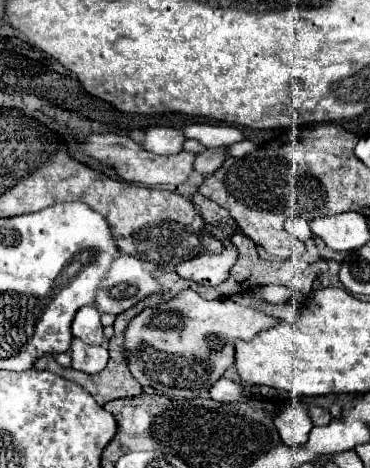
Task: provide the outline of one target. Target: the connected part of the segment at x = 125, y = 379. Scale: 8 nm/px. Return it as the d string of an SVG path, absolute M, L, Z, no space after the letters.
M162 292L162 294L154 294L154 296L148 296L146 300L140 300L134 308L130 308L130 310L126 310L126 312L122 312L122 314L116 316L116 322L114 322L116 334L114 334L114 338L110 338L110 348L108 348L108 350L110 350L110 362L108 362L106 370L102 370L100 374L96 374L96 376L88 376L88 374L82 374L82 372L72 370L72 368L62 368L60 364L56 364L54 356L44 356L44 358L40 358L40 360L34 364L34 368L36 368L36 370L50 370L50 372L54 372L54 374L58 374L58 376L62 376L62 378L66 378L66 380L78 382L84 390L88 390L88 392L92 394L92 398L94 398L100 406L106 404L106 402L110 402L110 400L116 400L116 398L130 398L130 396L138 396L138 394L142 394L142 386L138 384L138 380L134 380L134 376L132 376L130 372L126 372L126 358L124 358L124 350L122 350L122 336L124 336L126 324L128 324L128 322L130 322L140 310L144 310L146 306L158 306L158 304L166 302L168 296L170 296L170 294L166 294L166 292Z

